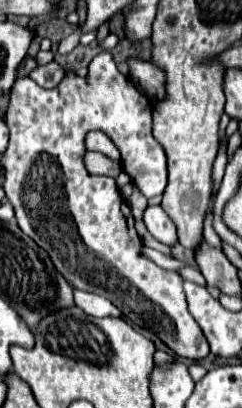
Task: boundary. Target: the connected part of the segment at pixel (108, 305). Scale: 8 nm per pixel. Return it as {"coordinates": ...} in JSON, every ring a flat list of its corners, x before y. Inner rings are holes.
{"coordinates":[[74,290,74,302,78,308,82,308,86,314,96,316,96,318,104,318,104,316,120,316,120,310,106,298,92,294,92,292,82,292,82,290]]}

